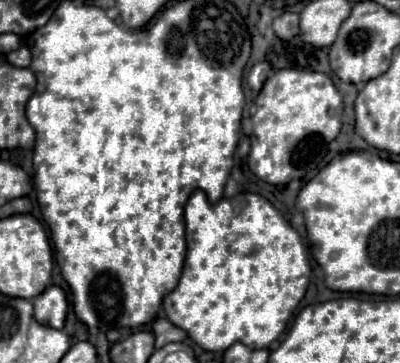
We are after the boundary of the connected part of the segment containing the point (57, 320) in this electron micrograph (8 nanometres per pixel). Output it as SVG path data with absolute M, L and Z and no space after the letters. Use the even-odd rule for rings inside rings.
M48 286L32 302L34 302L34 318L40 324L46 324L46 326L52 326L58 330L64 326L68 302L66 302L66 294L62 288Z

